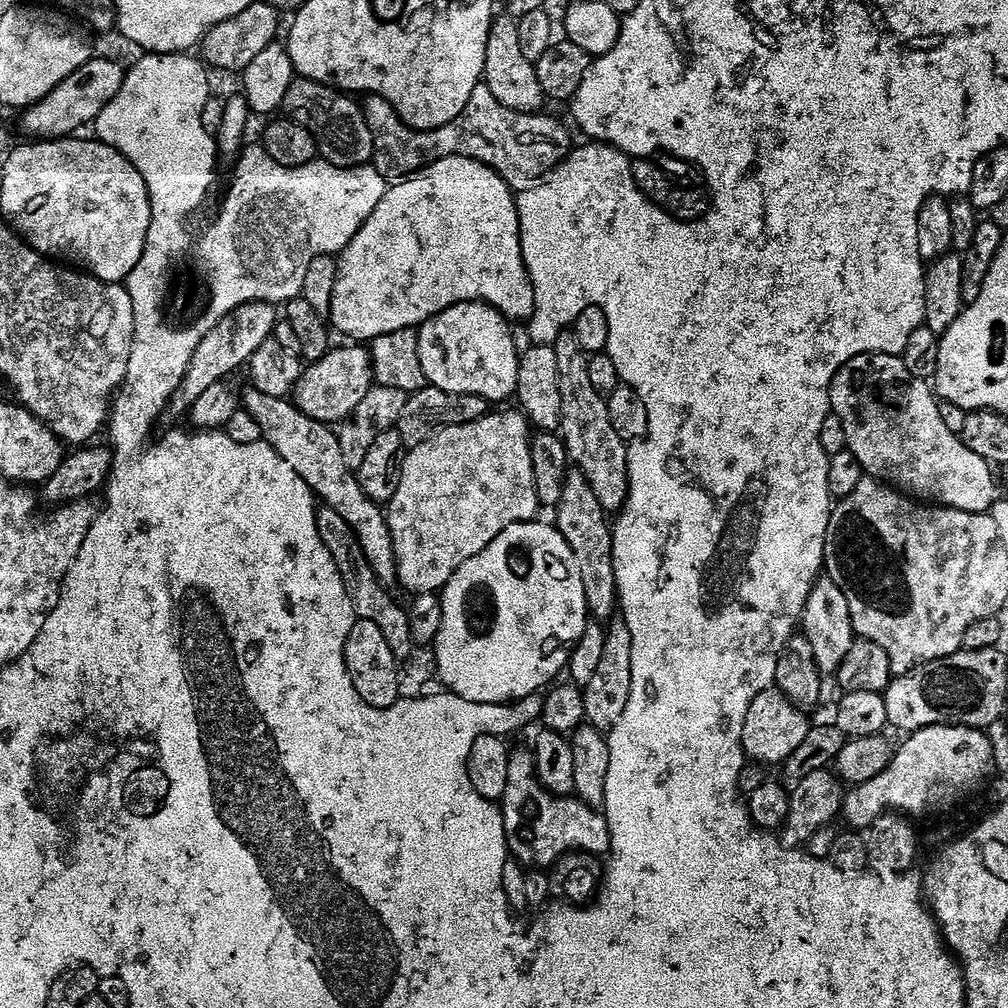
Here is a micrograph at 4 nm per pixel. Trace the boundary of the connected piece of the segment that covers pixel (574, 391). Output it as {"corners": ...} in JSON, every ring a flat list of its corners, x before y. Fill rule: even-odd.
{"corners":[[575,335,558,337,554,347,558,358,558,382,562,390,562,418,558,432,569,461,585,476,605,513,619,513,628,501,629,445,614,430,607,399,590,386,589,357]]}

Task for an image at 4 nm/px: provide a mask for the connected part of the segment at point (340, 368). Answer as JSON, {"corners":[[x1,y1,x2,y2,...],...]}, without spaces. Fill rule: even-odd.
{"corners":[[360,344,349,345,329,349,320,360,307,365,297,380,294,403,308,417,327,424,341,422,351,415,373,386,371,351]]}

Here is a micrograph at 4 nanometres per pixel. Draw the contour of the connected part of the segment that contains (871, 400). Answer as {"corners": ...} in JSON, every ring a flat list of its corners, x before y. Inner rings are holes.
{"corners":[[861,352,850,358,836,371,832,380,830,398,832,412,840,419,844,431,847,451,858,458,865,473,920,502,931,502,936,506,962,510,963,512,991,513,998,499,996,484,992,481,993,465,978,458,960,441,959,435,944,421,940,413,941,401,930,387,929,381,921,378,904,365,899,356,885,352]]}

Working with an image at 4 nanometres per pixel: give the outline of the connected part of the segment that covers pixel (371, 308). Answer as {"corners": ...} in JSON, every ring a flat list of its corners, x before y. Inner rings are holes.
{"corners":[[450,156,434,161,427,167,409,171,405,180,400,180,396,185,389,187,384,197,378,202,378,206,368,215,368,221,356,231,356,237,350,241,347,248,339,253,336,266,336,285,333,290,333,300,330,307,330,324,344,336,356,342,371,342,377,340,382,334,390,334,394,330,403,328,415,329,425,324,427,320,440,312,445,312,452,304,465,304,468,300,482,300,485,304,491,304,510,322,516,320,533,319,537,311,536,291,532,288,532,280,528,277,528,267,524,265,522,254,522,233,520,231,520,219,516,209,516,196,511,192,509,181,499,176,489,164,483,164,481,160,475,160,469,156]]}

